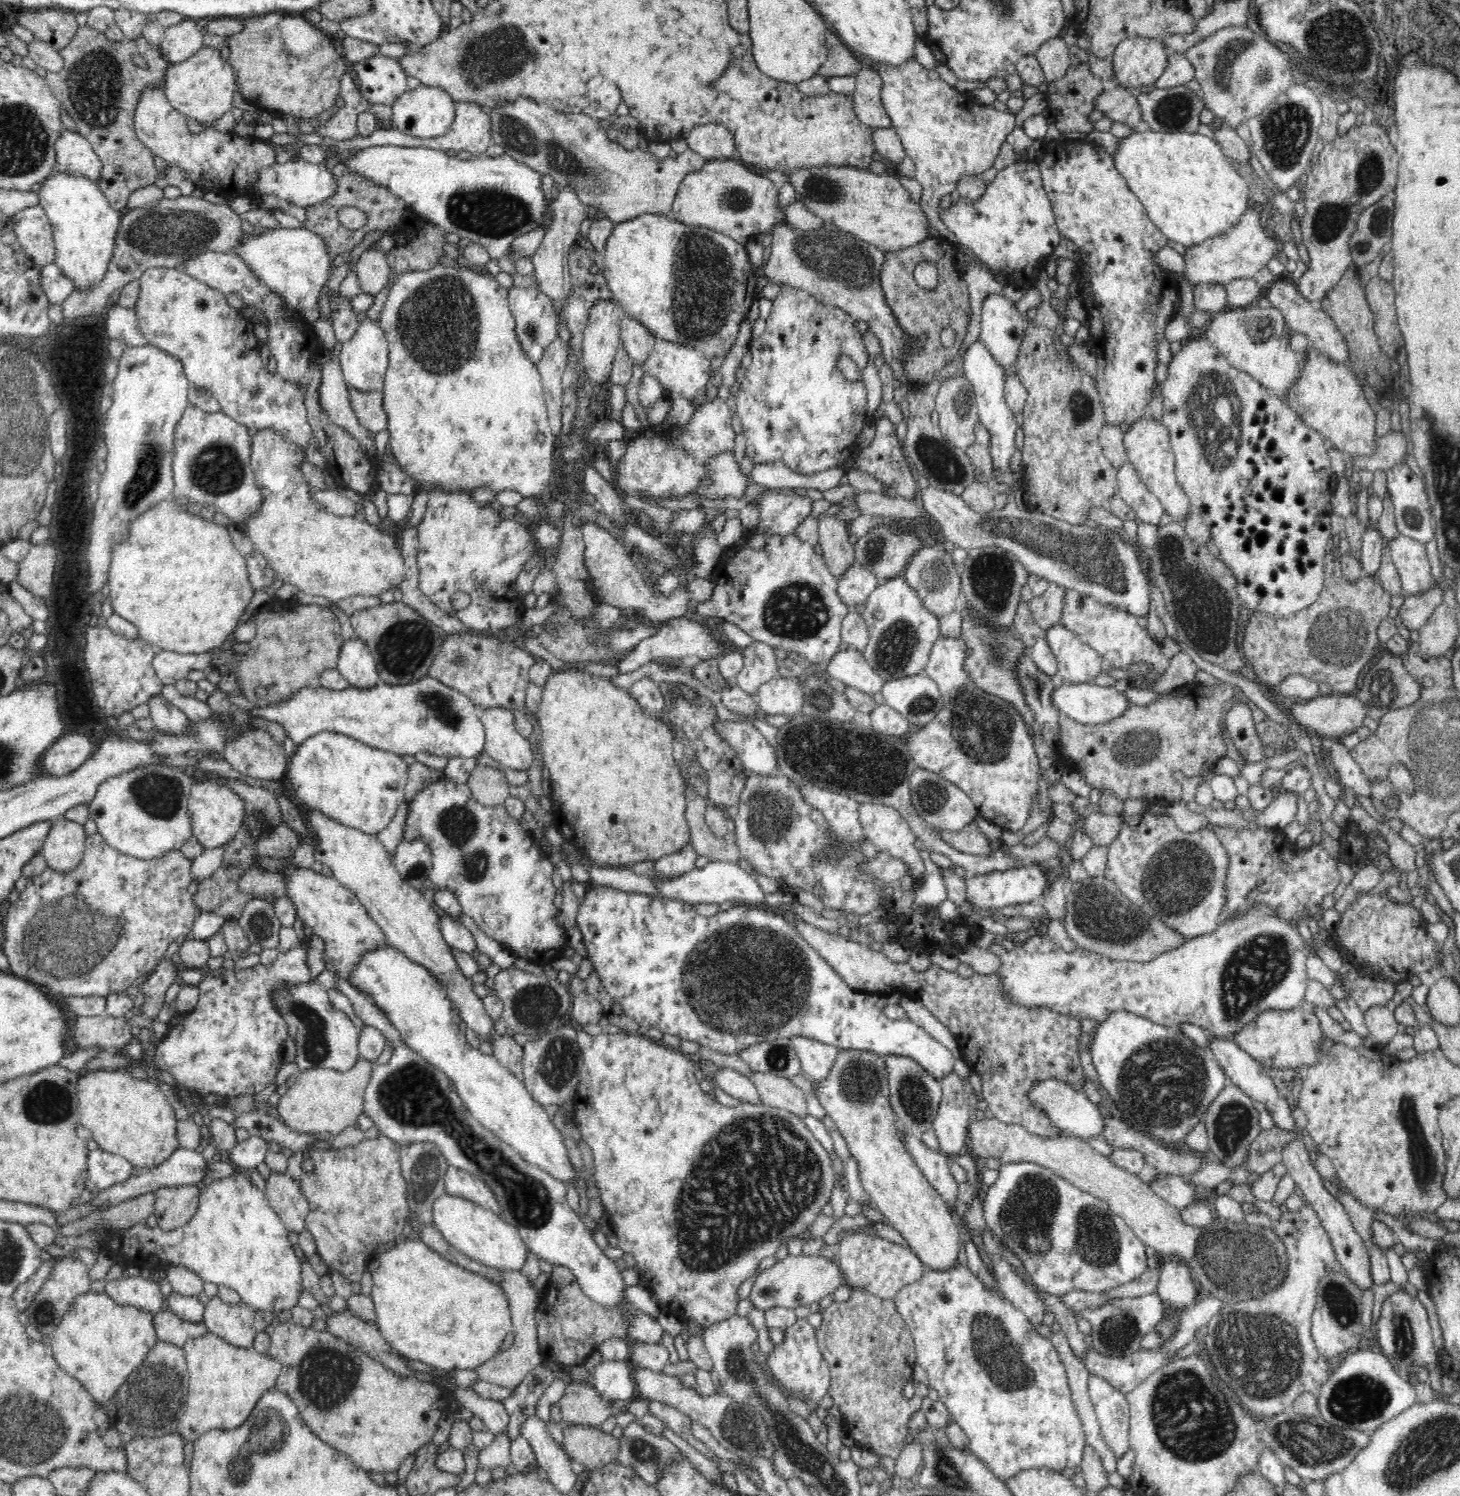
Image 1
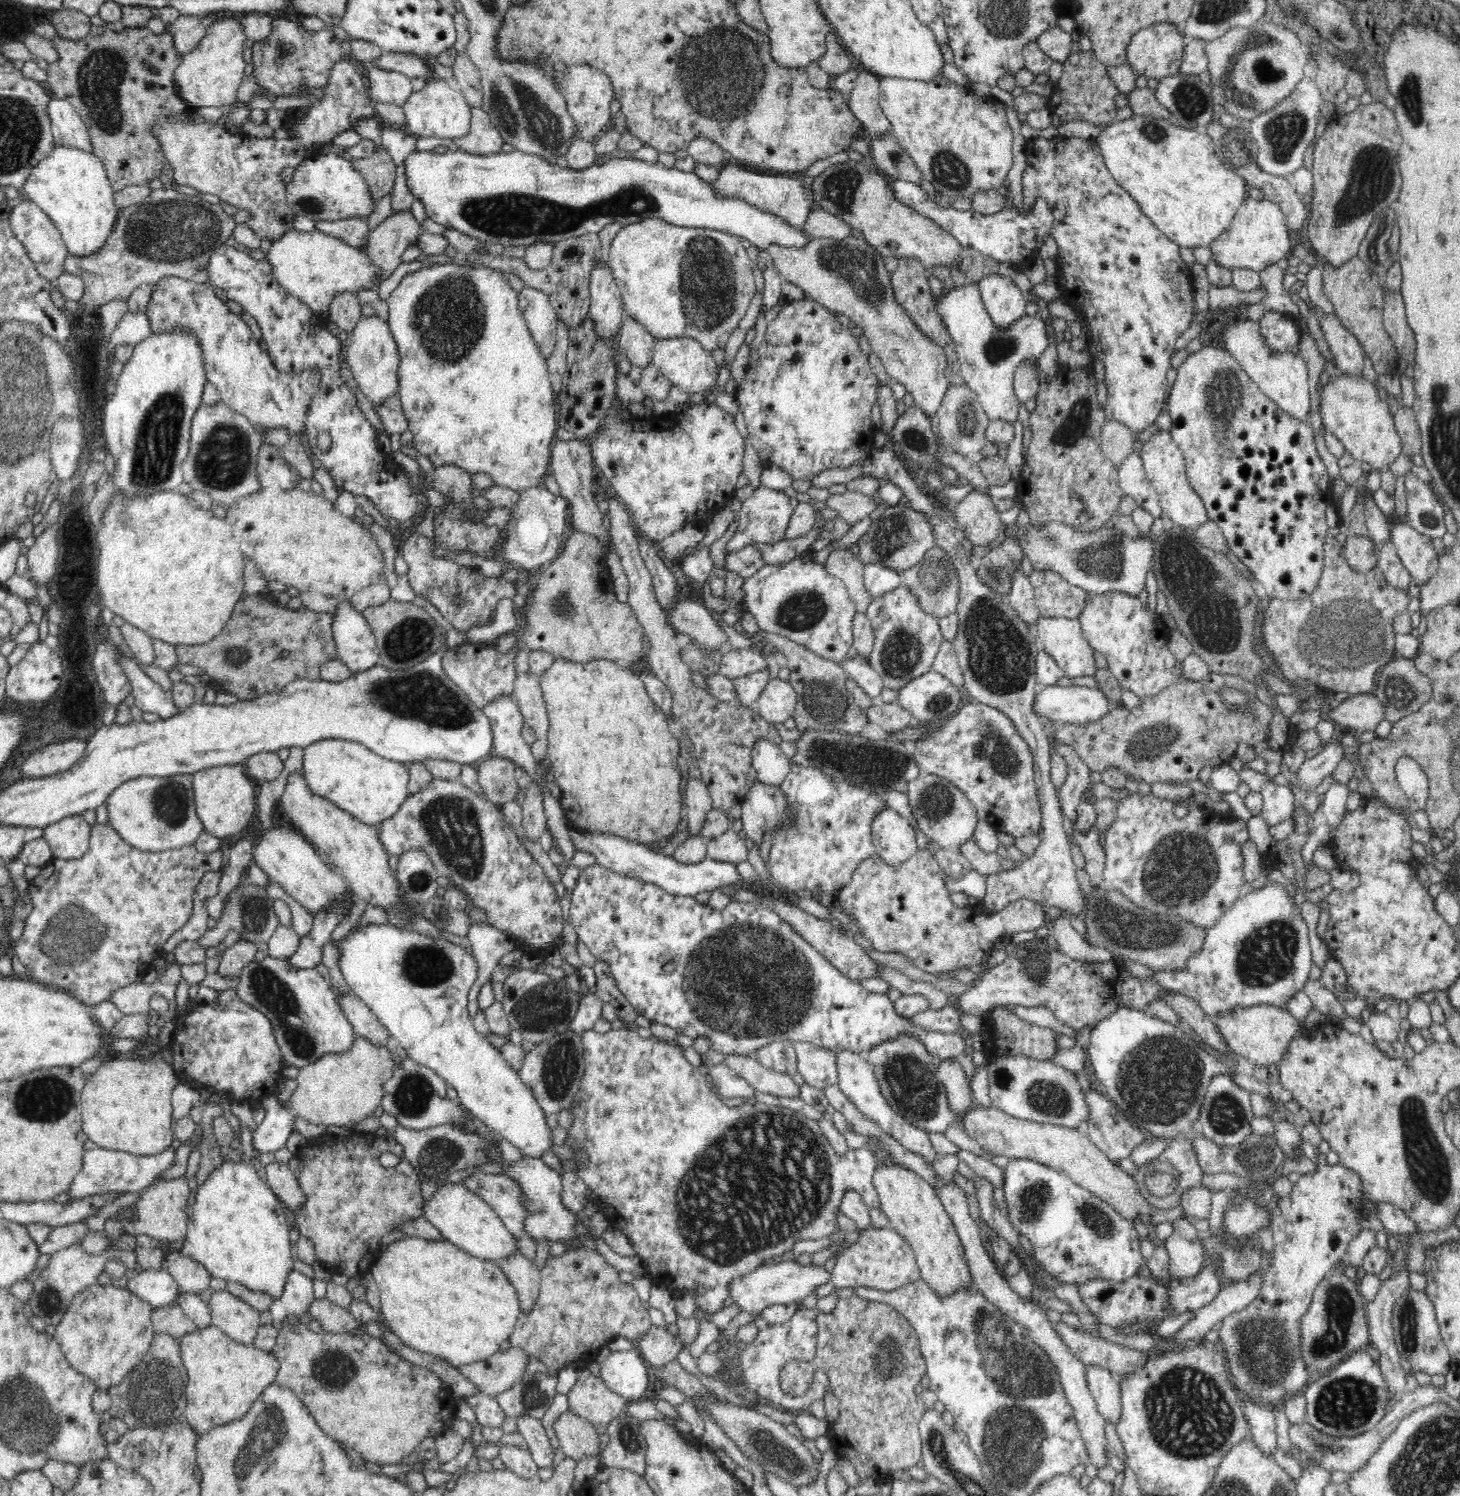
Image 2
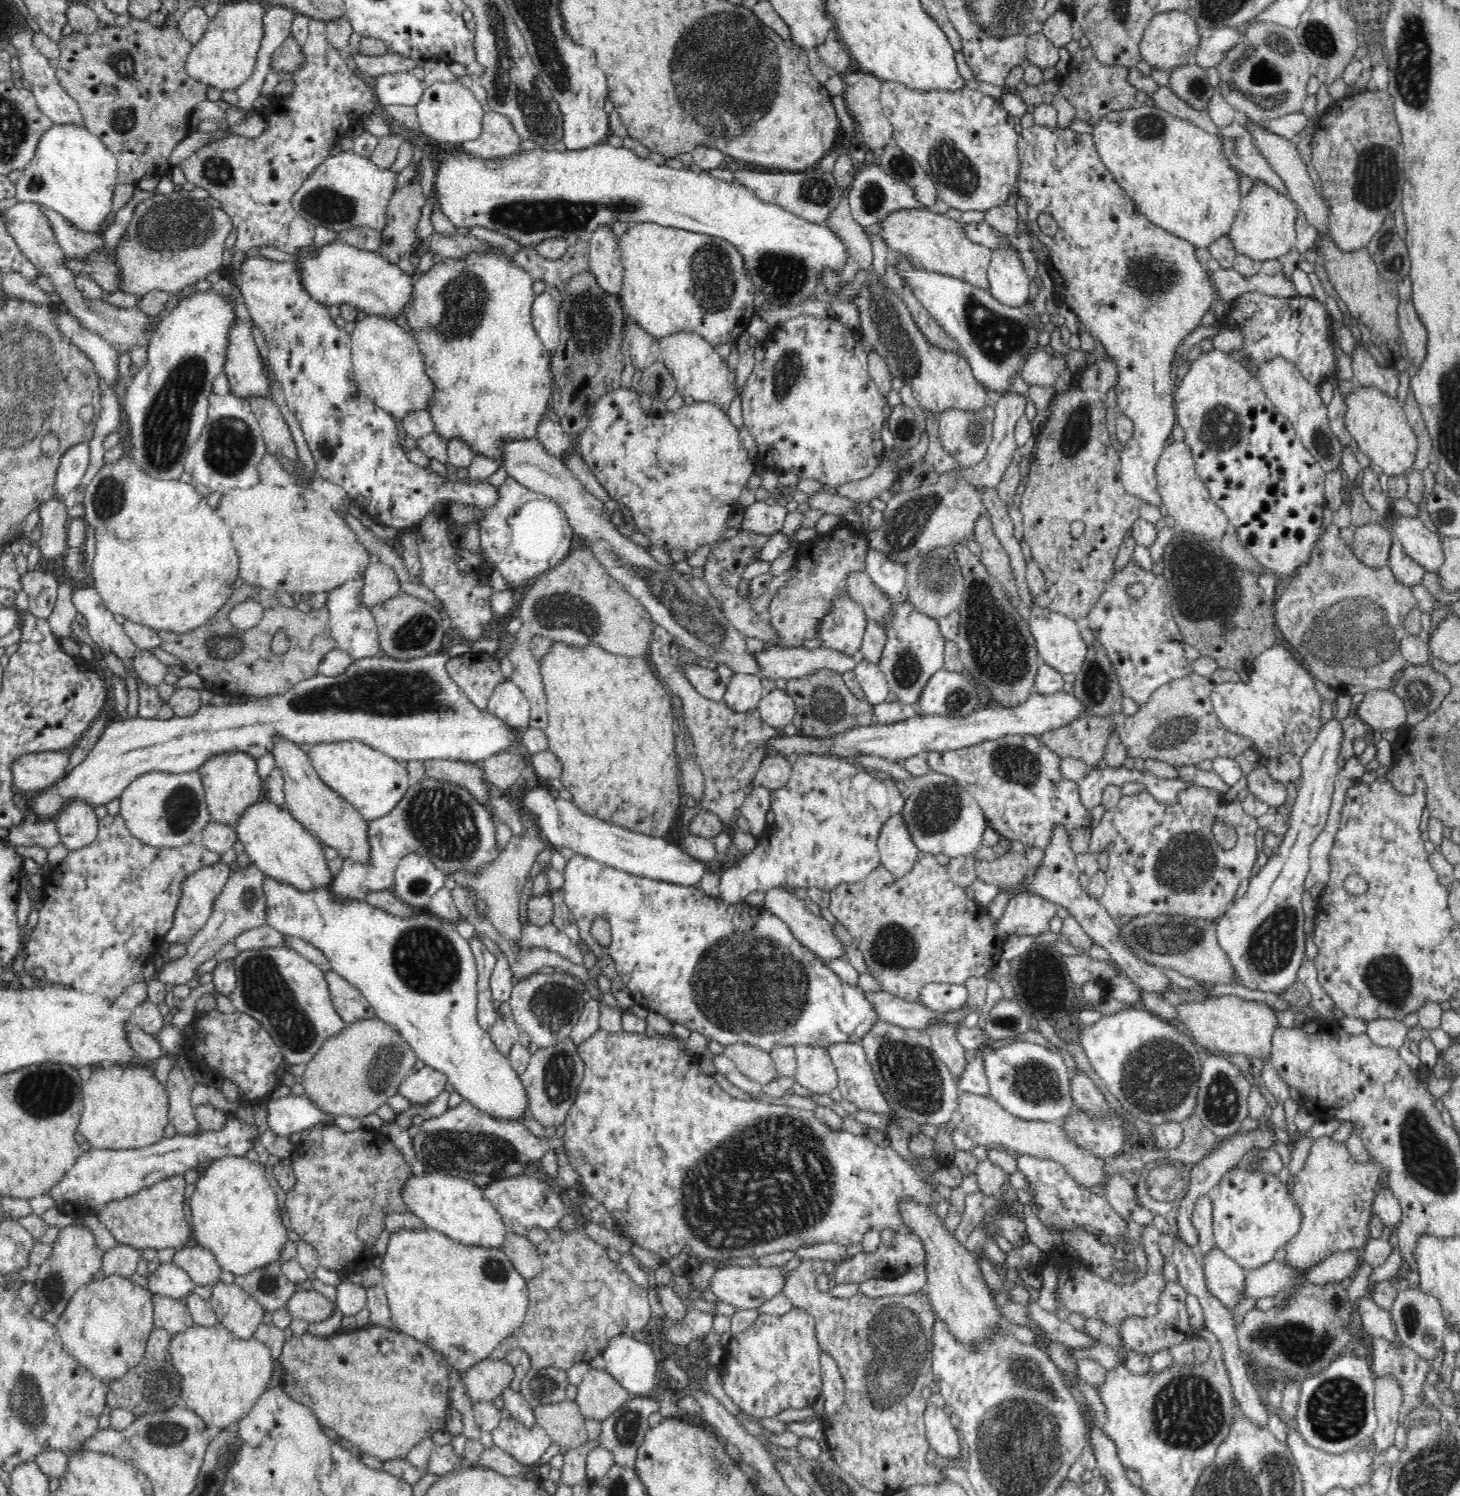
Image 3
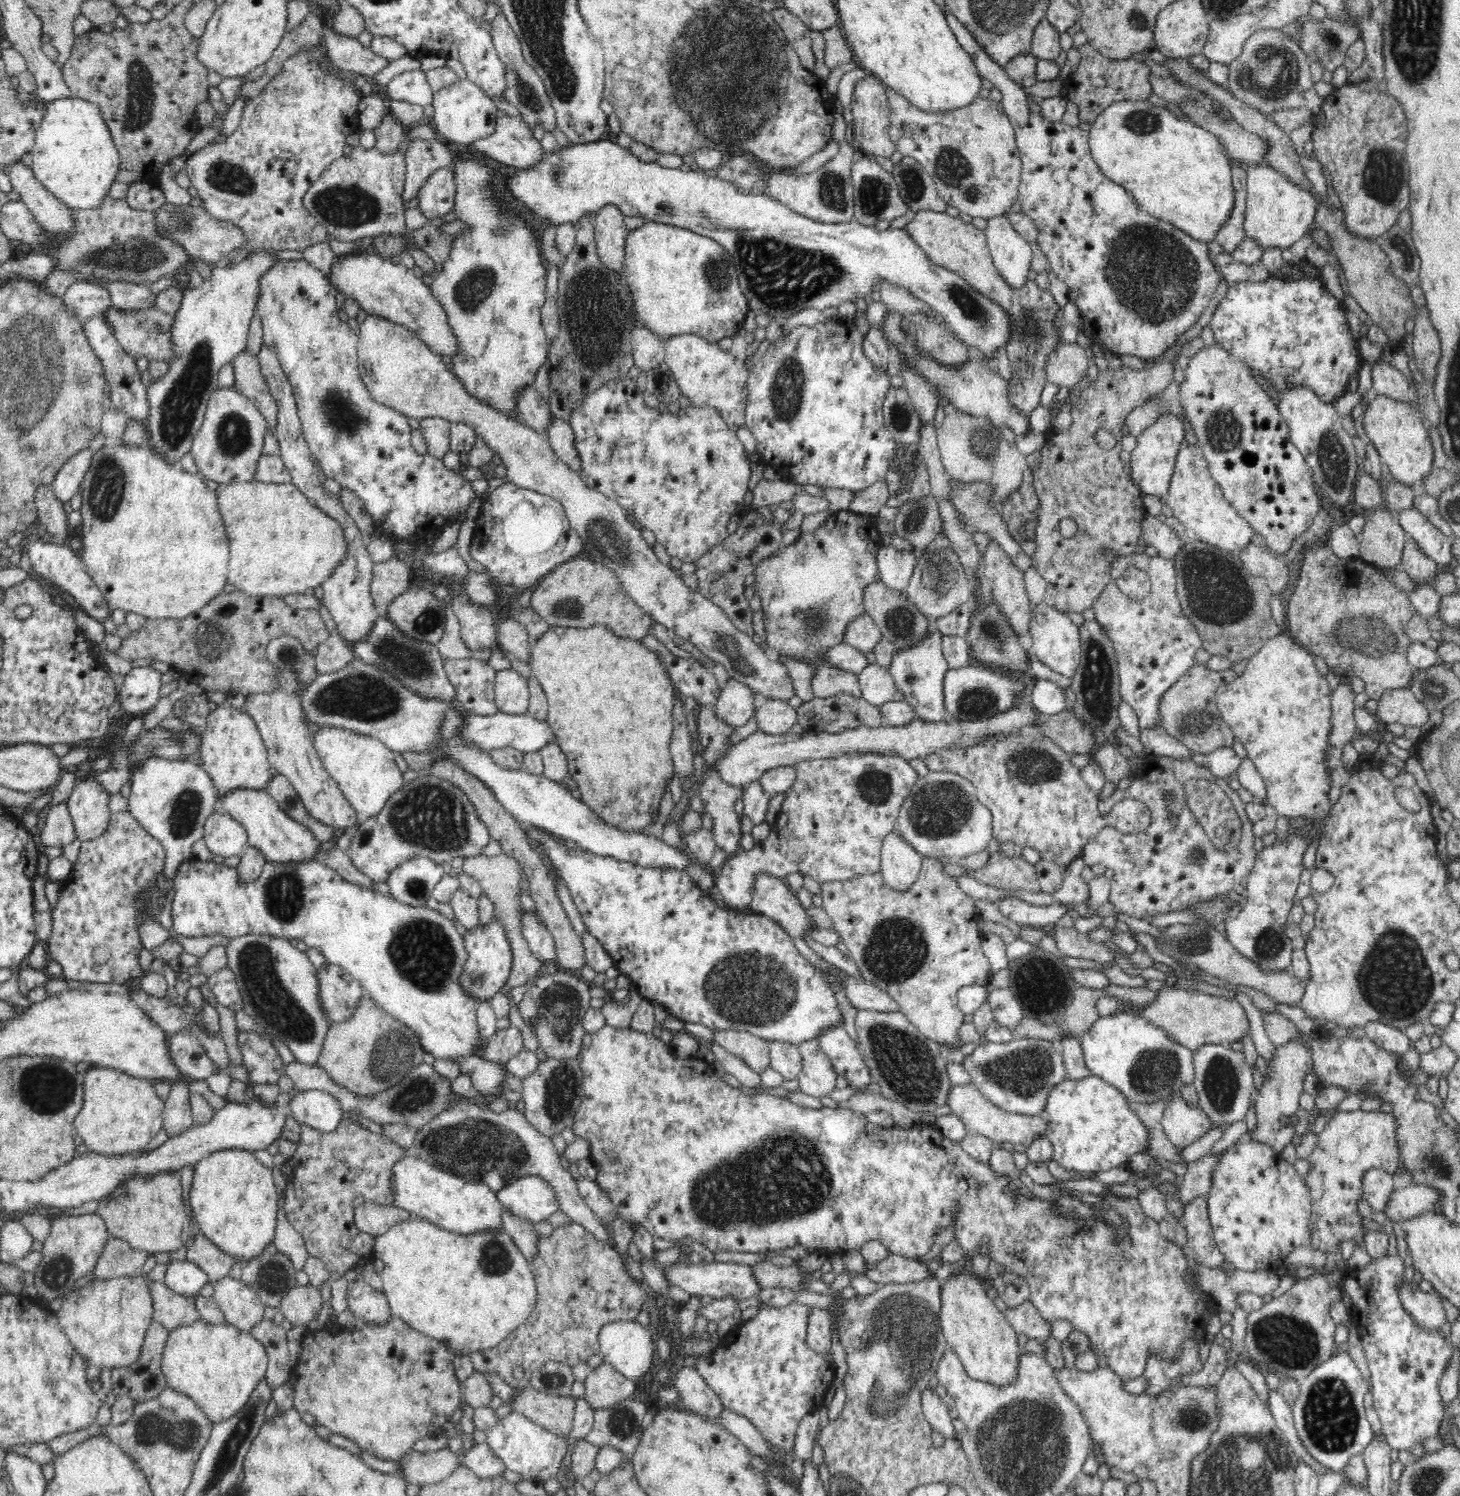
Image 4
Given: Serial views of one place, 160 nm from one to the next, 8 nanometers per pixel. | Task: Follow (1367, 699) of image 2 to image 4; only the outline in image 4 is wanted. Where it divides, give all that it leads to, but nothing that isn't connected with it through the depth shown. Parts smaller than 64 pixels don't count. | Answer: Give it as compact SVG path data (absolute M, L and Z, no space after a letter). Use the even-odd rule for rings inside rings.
M1409 686L1399 687L1399 690L1388 690L1378 701L1375 718L1386 725L1398 722L1406 726L1421 727L1427 720L1429 711L1420 700L1409 690Z

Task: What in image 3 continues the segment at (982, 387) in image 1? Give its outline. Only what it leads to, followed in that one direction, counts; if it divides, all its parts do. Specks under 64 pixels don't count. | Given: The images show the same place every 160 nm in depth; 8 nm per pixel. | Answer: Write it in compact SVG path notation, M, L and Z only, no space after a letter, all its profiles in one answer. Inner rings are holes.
M904 256L896 258L897 262L893 269L898 270L898 274L902 279L908 281L908 285L912 287L912 291L916 299L931 314L931 317L958 342L960 353L964 354L970 367L972 367L972 375L978 383L982 383L988 391L996 392L999 396L1010 390L1010 380L1020 371L1020 360L1023 360L1024 354L1029 348L1039 344L1042 350L1044 346L1050 342L1050 333L1039 327L1038 322L1027 315L1022 307L1010 307L1001 304L995 300L988 289L980 289L959 278L950 275L938 274L934 271L926 270L924 267L918 268L908 263Z

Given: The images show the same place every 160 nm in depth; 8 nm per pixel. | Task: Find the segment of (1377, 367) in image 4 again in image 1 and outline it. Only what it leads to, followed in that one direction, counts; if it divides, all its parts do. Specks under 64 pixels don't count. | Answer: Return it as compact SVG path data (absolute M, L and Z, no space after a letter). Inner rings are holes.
M1277 278L1274 280L1270 290L1266 297L1270 301L1272 307L1276 307L1278 311L1282 313L1284 322L1289 330L1294 330L1297 333L1304 333L1307 336L1310 345L1314 345L1318 349L1321 349L1321 353L1329 356L1334 362L1338 364L1349 364L1348 345L1346 345L1346 339L1344 335L1338 332L1336 323L1328 316L1328 313L1324 311L1322 306L1300 295L1297 290L1297 286L1293 284L1289 279L1284 280Z

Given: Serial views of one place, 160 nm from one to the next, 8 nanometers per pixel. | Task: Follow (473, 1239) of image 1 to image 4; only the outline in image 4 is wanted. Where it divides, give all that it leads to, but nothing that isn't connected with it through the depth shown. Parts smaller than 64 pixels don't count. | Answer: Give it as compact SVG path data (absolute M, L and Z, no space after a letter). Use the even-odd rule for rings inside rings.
M415 1152L408 1153L391 1168L394 1204L412 1216L426 1219L451 1233L474 1234L502 1229L502 1208L497 1191L482 1182L473 1182L443 1172L423 1160Z

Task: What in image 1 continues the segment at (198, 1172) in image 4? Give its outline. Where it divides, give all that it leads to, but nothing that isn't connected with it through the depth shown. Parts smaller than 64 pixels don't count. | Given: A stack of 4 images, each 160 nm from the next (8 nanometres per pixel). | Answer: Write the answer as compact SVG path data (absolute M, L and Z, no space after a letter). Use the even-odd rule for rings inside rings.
M241 1173L229 1174L227 1178L208 1182L199 1197L199 1205L194 1216L176 1231L164 1232L159 1226L147 1227L146 1223L138 1222L132 1228L96 1228L92 1230L100 1235L104 1250L116 1262L124 1260L127 1265L152 1266L152 1264L171 1263L196 1271L203 1282L212 1282L217 1286L230 1287L238 1293L242 1304L257 1311L274 1311L286 1317L297 1305L298 1293L302 1287L301 1261L294 1253L292 1243L288 1240L289 1230L284 1226L278 1213L269 1205L264 1192L250 1182Z

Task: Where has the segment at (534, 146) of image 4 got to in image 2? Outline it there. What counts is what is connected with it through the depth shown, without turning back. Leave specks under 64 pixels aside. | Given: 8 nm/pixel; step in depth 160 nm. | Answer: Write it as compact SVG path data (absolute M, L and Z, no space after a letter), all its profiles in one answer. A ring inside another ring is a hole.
M472 107L472 120L470 120L470 130L466 136L454 138L459 150L467 151L476 155L497 154L502 151L504 139L494 127L490 120L489 113L481 107Z

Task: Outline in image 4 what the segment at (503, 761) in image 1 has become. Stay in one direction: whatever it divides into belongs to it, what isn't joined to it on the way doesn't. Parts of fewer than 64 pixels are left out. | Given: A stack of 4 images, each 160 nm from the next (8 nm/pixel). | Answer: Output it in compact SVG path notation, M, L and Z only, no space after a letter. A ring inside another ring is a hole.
M500 670L495 676L495 704L498 711L512 715L528 713L530 692L528 682L518 672Z

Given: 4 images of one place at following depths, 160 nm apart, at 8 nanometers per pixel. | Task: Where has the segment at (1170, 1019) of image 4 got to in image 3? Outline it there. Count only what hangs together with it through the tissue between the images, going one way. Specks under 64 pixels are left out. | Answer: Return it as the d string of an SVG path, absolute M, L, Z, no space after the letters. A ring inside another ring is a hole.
M1224 995L1199 1002L1184 1001L1175 1007L1175 1011L1177 1020L1200 1049L1222 1054L1245 1054L1258 1062L1270 1058L1272 1035L1280 1026L1271 1007L1235 995Z

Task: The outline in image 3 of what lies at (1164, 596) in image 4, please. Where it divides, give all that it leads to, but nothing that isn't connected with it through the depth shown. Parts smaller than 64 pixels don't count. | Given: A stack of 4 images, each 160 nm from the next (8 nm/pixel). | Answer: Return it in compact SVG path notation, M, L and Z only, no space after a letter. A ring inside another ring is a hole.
M1132 559L1122 570L1113 574L1083 622L1106 650L1123 695L1131 698L1137 706L1145 704L1160 686L1193 673L1192 664L1183 648L1185 640L1180 627L1174 619L1174 613L1164 602L1168 596L1162 594L1168 592L1166 586L1168 584L1163 574L1156 575L1152 569L1142 570ZM1134 582L1145 585L1145 593L1138 599L1126 593L1127 586Z

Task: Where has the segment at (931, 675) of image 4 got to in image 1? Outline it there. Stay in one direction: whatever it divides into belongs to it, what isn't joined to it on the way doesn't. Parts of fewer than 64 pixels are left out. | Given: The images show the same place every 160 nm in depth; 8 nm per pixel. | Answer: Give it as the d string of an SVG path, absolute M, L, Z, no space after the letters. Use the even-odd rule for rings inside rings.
M902 575L881 582L867 598L861 615L869 635L863 656L885 682L924 674L930 652L941 638L939 619L923 605Z

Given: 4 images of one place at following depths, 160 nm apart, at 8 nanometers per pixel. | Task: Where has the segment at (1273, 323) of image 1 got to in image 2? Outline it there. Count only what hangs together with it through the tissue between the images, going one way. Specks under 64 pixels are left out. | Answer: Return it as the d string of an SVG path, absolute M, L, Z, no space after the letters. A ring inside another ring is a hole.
M1238 320L1234 322L1225 330L1225 348L1270 400L1273 400L1290 416L1306 421L1306 418L1310 416L1310 408L1312 408L1306 362L1294 352L1272 350L1260 332L1260 321L1248 323L1245 320Z

